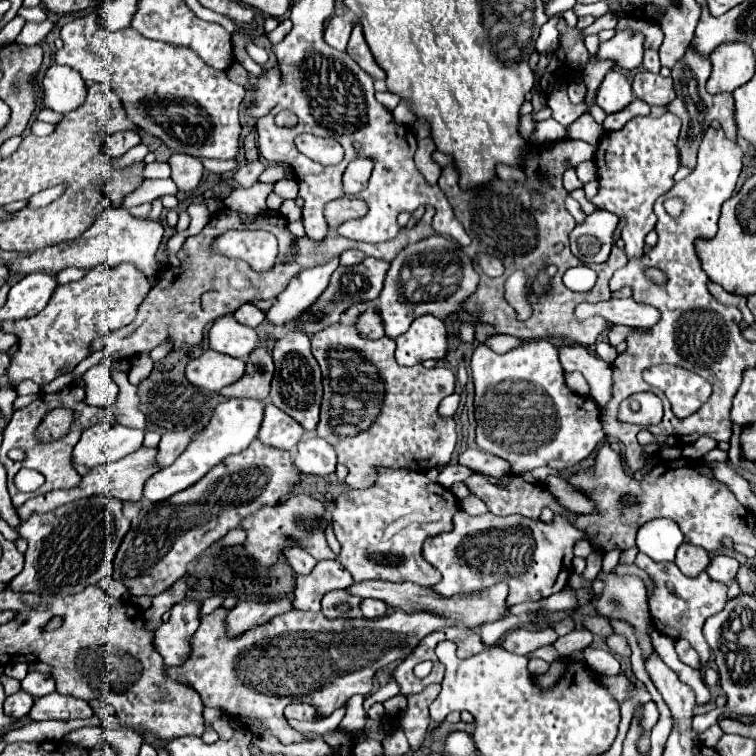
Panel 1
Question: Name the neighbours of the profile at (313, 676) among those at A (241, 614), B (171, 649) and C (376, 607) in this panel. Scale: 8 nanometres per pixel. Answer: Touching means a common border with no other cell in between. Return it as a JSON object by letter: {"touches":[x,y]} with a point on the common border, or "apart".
{"A":{"touches":[253,625]},"B":{"touches":[189,646]},"C":{"touches":[377,617]}}

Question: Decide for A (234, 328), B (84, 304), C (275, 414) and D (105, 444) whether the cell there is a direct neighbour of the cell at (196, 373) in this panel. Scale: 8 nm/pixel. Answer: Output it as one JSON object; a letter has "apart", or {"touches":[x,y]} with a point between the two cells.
{"A":{"touches":[226,354]},"B":"apart","C":"apart","D":"apart"}

